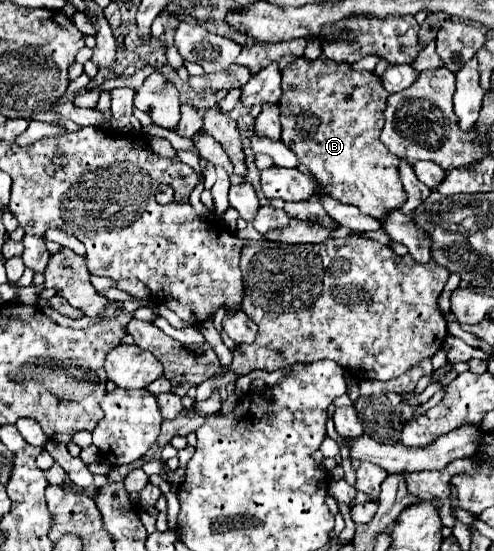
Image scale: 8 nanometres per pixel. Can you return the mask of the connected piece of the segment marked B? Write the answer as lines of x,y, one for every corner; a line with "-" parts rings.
297,58
283,70
283,96
279,100
283,124
281,140
285,146
295,152
299,162
309,168
335,200
357,206
363,214
373,216
379,222
383,222
391,210
399,210
405,204
405,190
399,180
399,158
389,154
379,140
387,96
381,78
373,72
351,72
349,64
337,64
323,58
317,58
315,62

